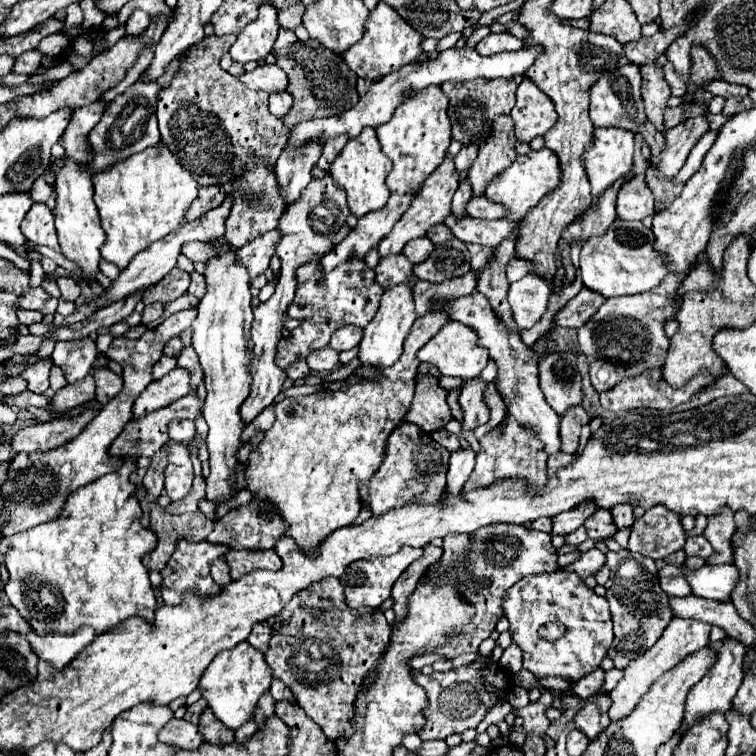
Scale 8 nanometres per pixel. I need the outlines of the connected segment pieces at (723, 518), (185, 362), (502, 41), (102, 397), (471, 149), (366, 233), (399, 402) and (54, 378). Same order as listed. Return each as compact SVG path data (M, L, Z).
M724 508L720 516L712 516L712 520L708 520L704 536L714 548L714 554L712 558L708 558L708 564L726 564L732 560L730 538L734 532L736 532L734 512L728 512L728 508Z
M192 346L182 348L182 352L178 356L178 364L190 372L190 378L192 378L190 384L192 384L192 390L196 390L196 386L204 380L204 374L202 374L202 366L200 366L198 356L196 356Z
M498 32L498 34L488 34L486 38L482 38L476 46L476 52L482 56L492 56L498 52L506 52L506 50L520 50L522 48L522 40L514 38L508 32Z
M108 368L96 370L96 400L108 404L122 390L122 378Z
M476 142L474 144L468 144L468 146L462 146L462 150L454 158L458 172L466 174L466 170L472 166L472 160L476 158L476 152L478 152L478 144Z
M394 192L384 208L380 212L368 212L368 216L362 216L358 224L352 228L352 232L326 256L322 256L322 268L324 272L330 272L338 264L358 256L364 258L370 248L374 248L400 220L400 216L408 210L414 194L398 194Z
M436 312L416 318L410 334L404 340L404 352L400 360L394 362L390 368L376 366L380 376L356 376L356 384L344 386L336 392L298 398L284 396L276 400L274 426L264 432L260 446L256 446L248 460L248 490L254 492L256 498L268 498L278 506L280 514L290 524L290 530L286 534L292 536L304 552L318 552L320 542L328 534L332 534L336 528L354 524L360 512L358 482L370 480L370 476L376 472L392 428L396 428L396 424L404 420L404 414L408 412L414 396L416 370L420 364L416 360L416 352L440 330L444 322L448 322L446 316Z
M54 364L54 366L52 366L52 372L50 372L50 388L52 388L54 392L58 392L58 390L64 388L64 386L66 386L64 374L62 374L62 370Z

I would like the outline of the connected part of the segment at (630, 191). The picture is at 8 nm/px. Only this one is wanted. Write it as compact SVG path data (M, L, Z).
M635 134L634 140L634 170L636 175L624 182L618 190L616 214L622 220L642 220L644 216L654 214L654 196L646 184L646 169L648 162L641 154L645 140L640 134Z

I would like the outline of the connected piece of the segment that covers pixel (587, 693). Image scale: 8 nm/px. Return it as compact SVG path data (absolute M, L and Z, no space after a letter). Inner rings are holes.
M596 668L596 670L590 672L588 676L576 680L574 686L572 686L572 692L574 692L576 696L580 696L582 700L586 700L586 698L594 696L596 692L600 692L602 684L604 684L604 670L602 670L602 668Z

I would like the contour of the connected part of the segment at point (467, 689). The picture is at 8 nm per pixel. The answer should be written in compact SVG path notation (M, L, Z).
M490 656L480 658L478 662L474 662L470 666L452 668L452 670L440 672L440 674L434 672L430 676L424 676L422 672L414 670L412 680L418 686L422 686L428 696L428 706L424 708L426 724L418 732L418 736L422 740L444 740L450 734L462 734L466 728L476 728L484 720L486 712L498 702L498 696L492 696L484 690L482 678L486 678L492 684L498 684L500 690L504 690L504 686L510 686L510 674L506 674Z

